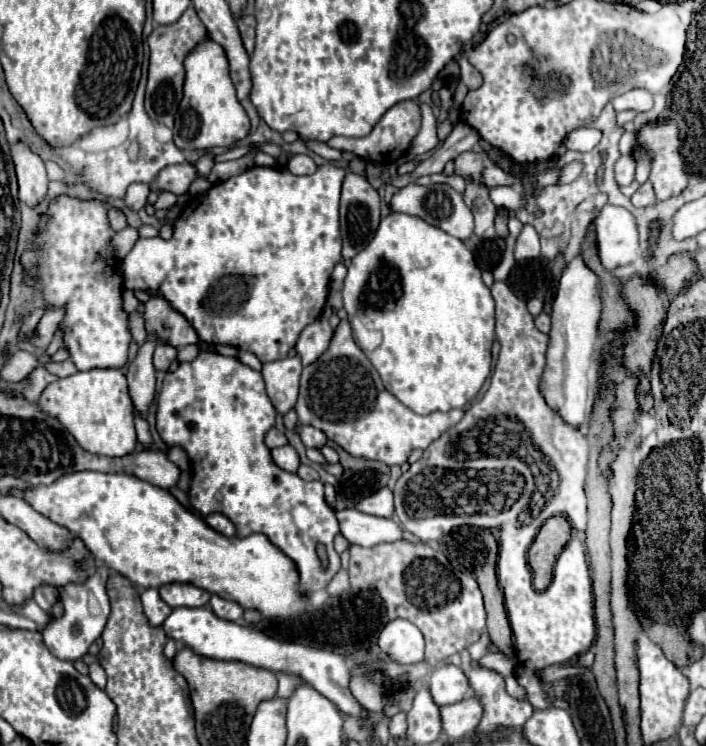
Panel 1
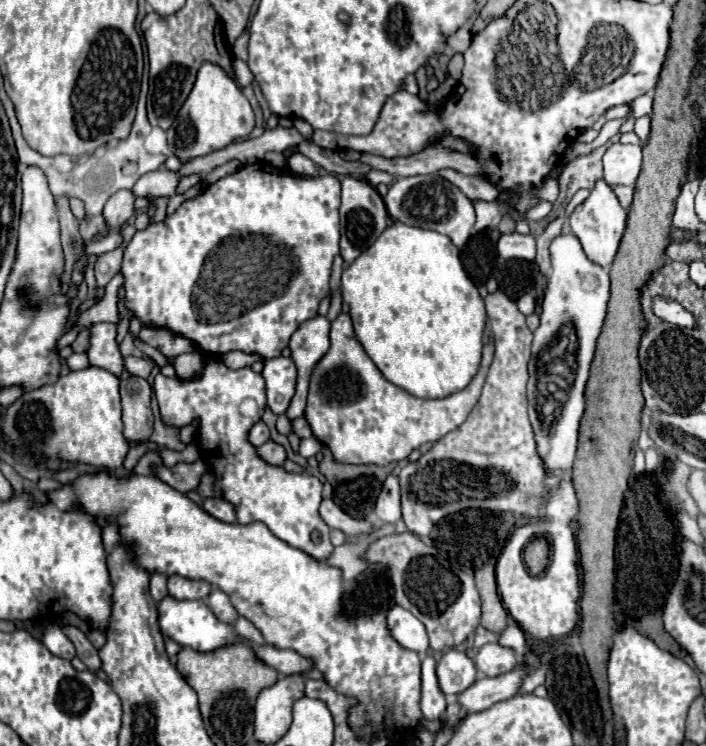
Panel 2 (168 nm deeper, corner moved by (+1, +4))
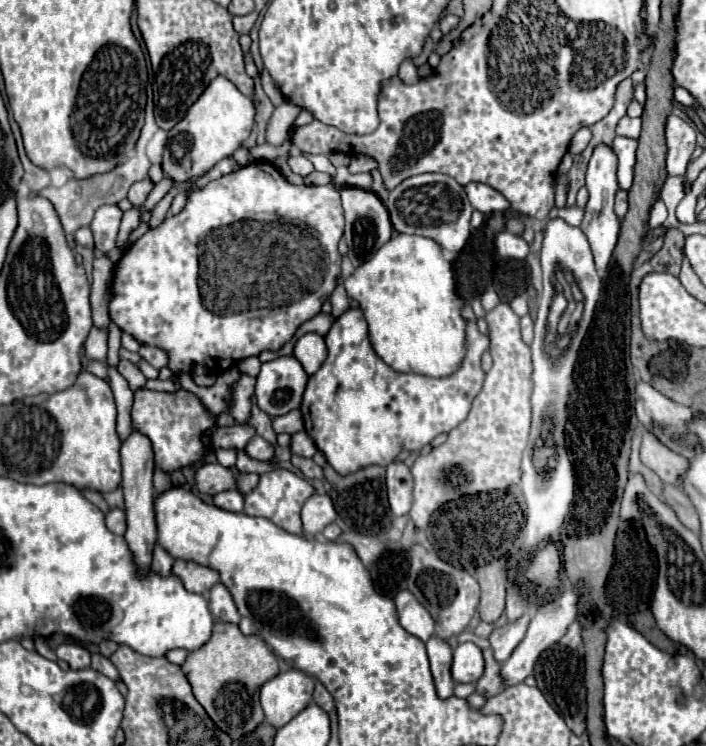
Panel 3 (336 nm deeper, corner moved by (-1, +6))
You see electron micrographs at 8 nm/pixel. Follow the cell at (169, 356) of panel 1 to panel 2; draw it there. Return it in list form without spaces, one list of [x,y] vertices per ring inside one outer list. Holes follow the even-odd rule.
[[[126,357],[124,367],[130,375],[138,375],[138,377],[146,379],[150,375],[150,371],[156,367],[156,363],[150,357]]]

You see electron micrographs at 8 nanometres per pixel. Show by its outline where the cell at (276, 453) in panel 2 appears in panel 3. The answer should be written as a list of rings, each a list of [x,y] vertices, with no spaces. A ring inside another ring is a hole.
[[[254,435],[250,439],[250,443],[244,447],[244,451],[250,459],[256,459],[256,461],[270,461],[274,457],[274,447],[258,435]]]

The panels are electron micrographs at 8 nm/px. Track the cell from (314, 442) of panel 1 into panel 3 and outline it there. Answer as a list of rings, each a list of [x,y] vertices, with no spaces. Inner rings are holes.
[[[290,411],[286,415],[280,415],[280,417],[274,417],[272,419],[272,429],[274,433],[288,433],[288,435],[294,435],[298,431],[304,429],[304,423],[302,423],[302,415],[300,411]]]

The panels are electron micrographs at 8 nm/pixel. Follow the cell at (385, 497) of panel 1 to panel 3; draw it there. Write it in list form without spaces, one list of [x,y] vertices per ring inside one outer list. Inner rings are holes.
[[[392,461],[386,467],[386,487],[388,487],[388,501],[392,513],[406,515],[412,503],[412,475],[410,467],[402,461]]]

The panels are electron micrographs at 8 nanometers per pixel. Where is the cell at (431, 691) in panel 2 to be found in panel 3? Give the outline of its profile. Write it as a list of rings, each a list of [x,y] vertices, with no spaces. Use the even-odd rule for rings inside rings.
[[[432,635],[426,641],[428,657],[430,657],[430,667],[436,683],[436,691],[442,699],[450,697],[454,691],[454,679],[450,679],[450,663],[452,663],[452,647],[448,645],[446,639],[438,639]]]

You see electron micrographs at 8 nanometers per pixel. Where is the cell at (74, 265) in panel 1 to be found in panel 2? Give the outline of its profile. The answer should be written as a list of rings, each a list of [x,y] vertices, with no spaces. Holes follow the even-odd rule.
[[[96,323],[90,329],[90,347],[86,351],[90,365],[102,367],[114,375],[120,375],[124,369],[124,361],[116,341],[116,325],[114,323]]]

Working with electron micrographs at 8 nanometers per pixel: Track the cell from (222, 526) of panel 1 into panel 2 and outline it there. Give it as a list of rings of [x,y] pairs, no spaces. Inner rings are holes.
[[[208,497],[208,499],[204,499],[204,511],[208,511],[212,517],[216,517],[216,519],[220,519],[224,523],[236,523],[234,507],[222,497]]]

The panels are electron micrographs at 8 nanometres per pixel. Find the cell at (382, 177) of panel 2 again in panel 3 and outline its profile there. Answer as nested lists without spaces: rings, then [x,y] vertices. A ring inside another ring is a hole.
[[[358,173],[358,175],[348,175],[348,179],[346,179],[346,185],[348,187],[358,187],[358,189],[370,189],[370,185],[372,185],[372,177],[370,177],[370,173]]]

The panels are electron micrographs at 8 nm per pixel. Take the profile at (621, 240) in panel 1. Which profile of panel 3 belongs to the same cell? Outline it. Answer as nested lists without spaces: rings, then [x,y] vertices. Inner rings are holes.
[[[600,143],[590,161],[588,161],[588,171],[586,171],[586,187],[590,191],[590,199],[586,205],[586,213],[584,213],[584,221],[580,225],[580,229],[586,233],[588,241],[590,241],[590,249],[594,255],[594,265],[598,271],[604,271],[610,263],[612,251],[616,247],[616,239],[618,239],[618,229],[620,229],[620,221],[614,213],[614,195],[618,191],[618,181],[616,181],[616,169],[618,169],[618,159],[612,151],[610,145]]]

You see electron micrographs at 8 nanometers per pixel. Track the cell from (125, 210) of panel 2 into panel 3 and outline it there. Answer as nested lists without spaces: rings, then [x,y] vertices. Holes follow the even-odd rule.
[[[102,205],[90,223],[92,235],[94,235],[94,245],[98,251],[110,251],[116,245],[116,235],[120,227],[122,211],[116,205]]]

